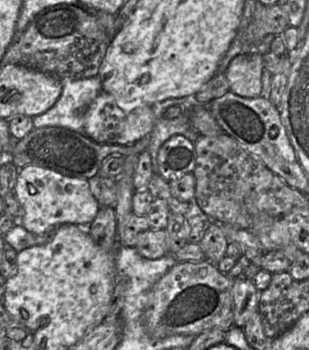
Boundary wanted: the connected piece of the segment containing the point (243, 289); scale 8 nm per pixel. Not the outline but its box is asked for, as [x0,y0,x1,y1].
[232,276,260,329]

